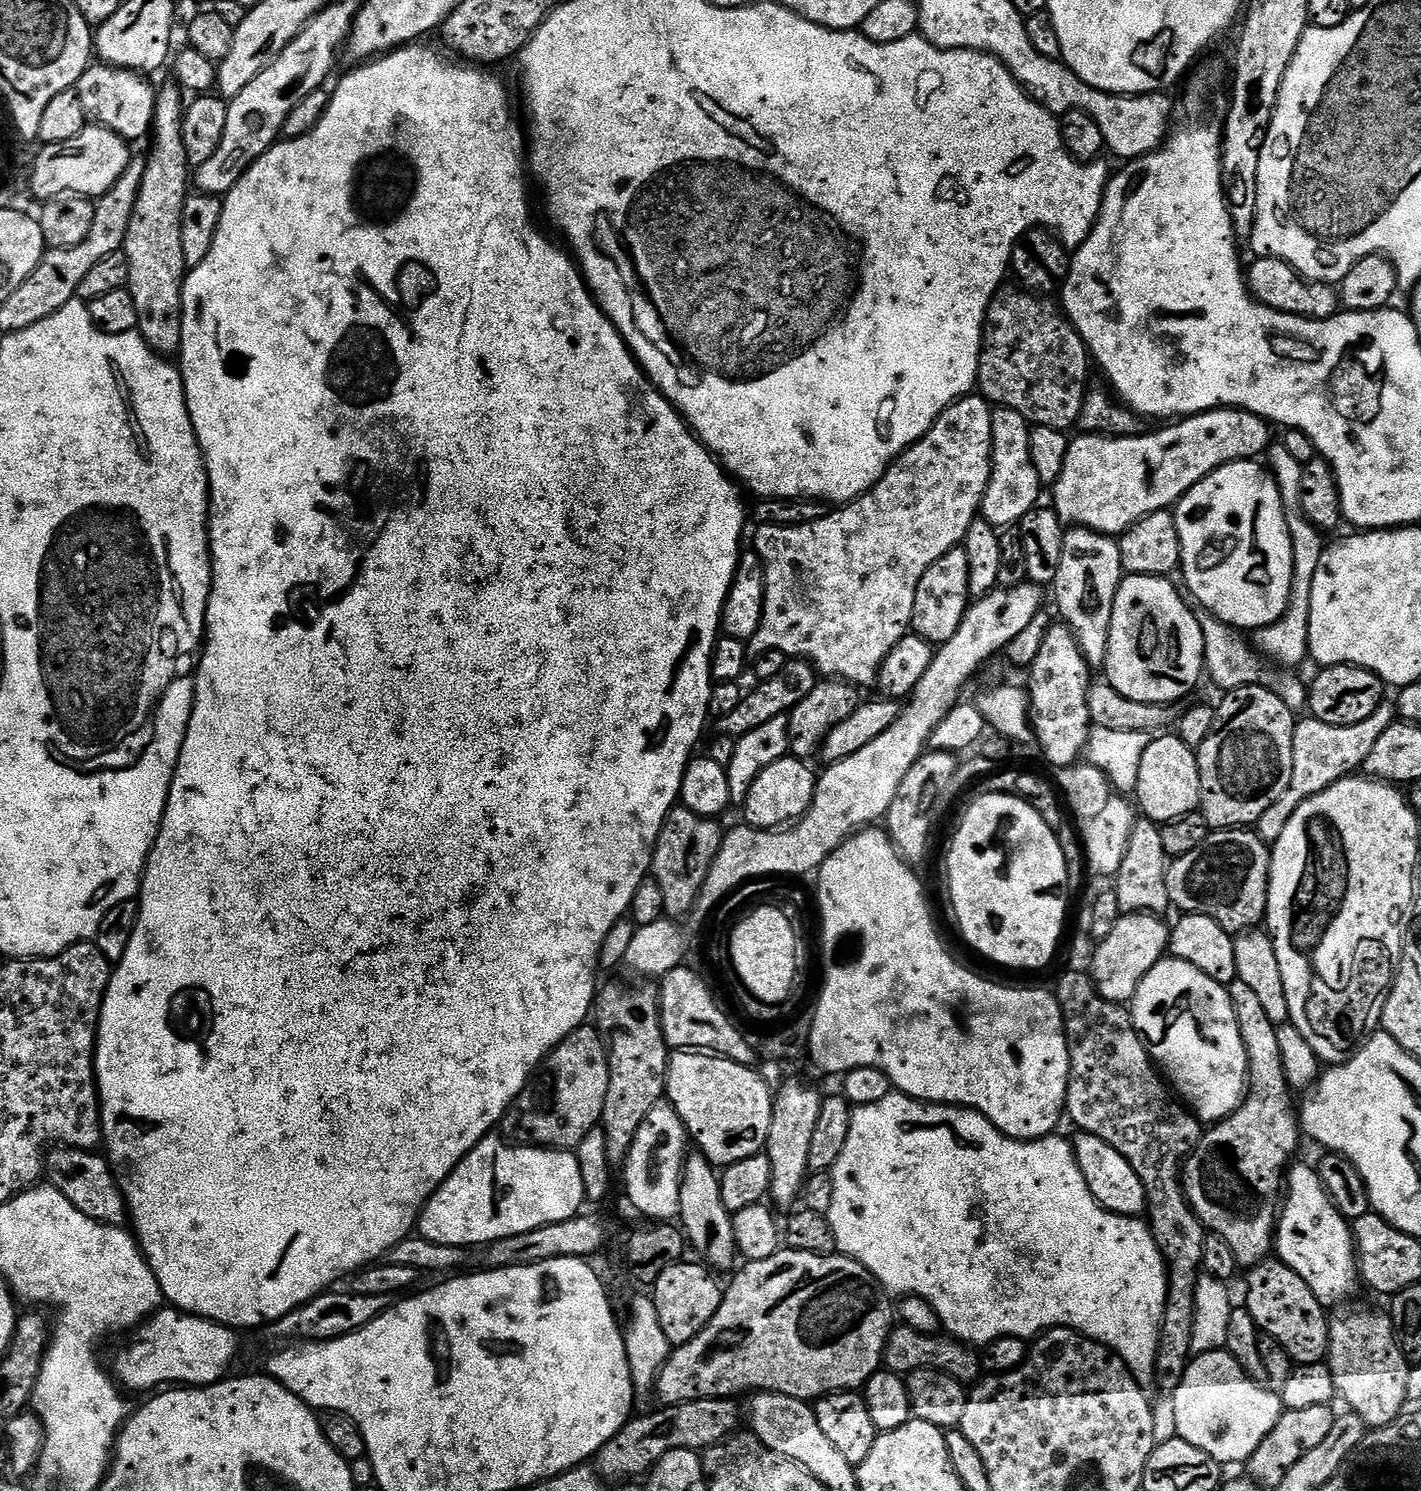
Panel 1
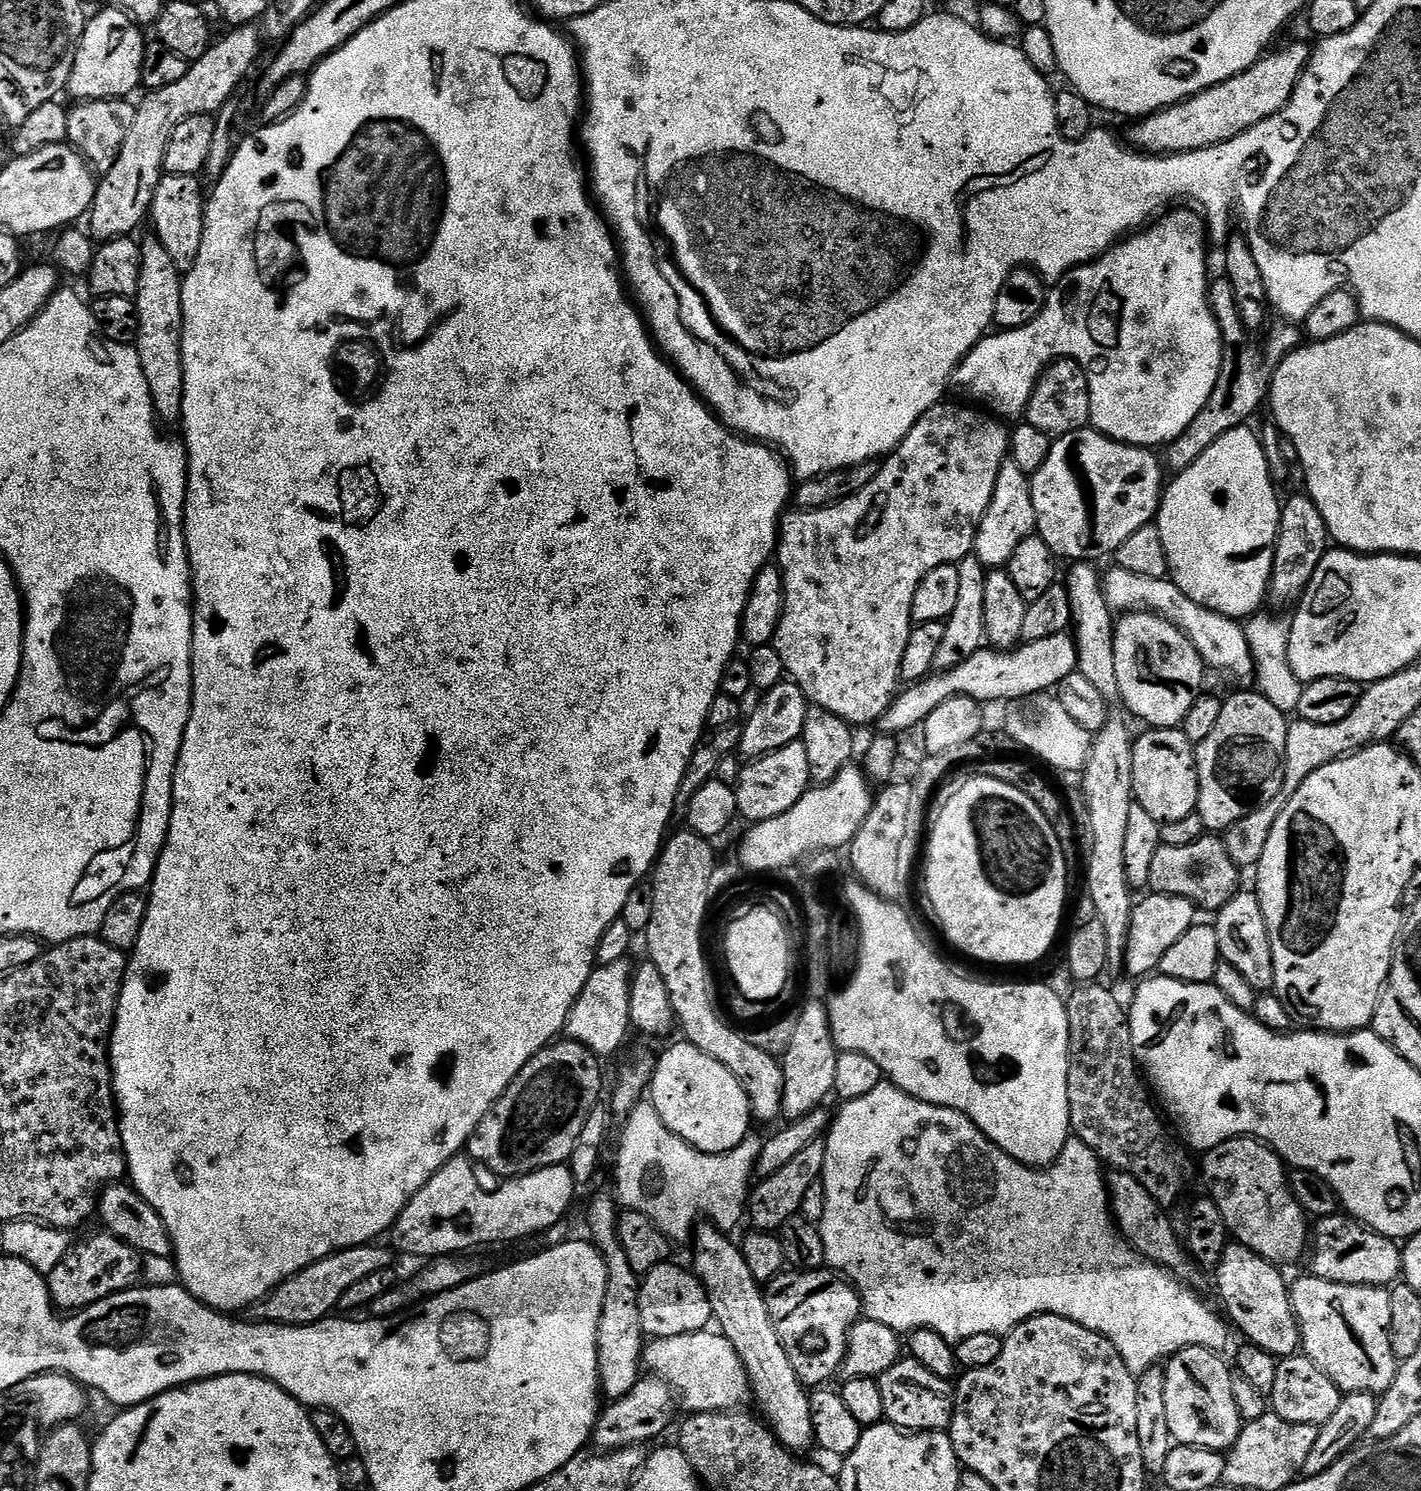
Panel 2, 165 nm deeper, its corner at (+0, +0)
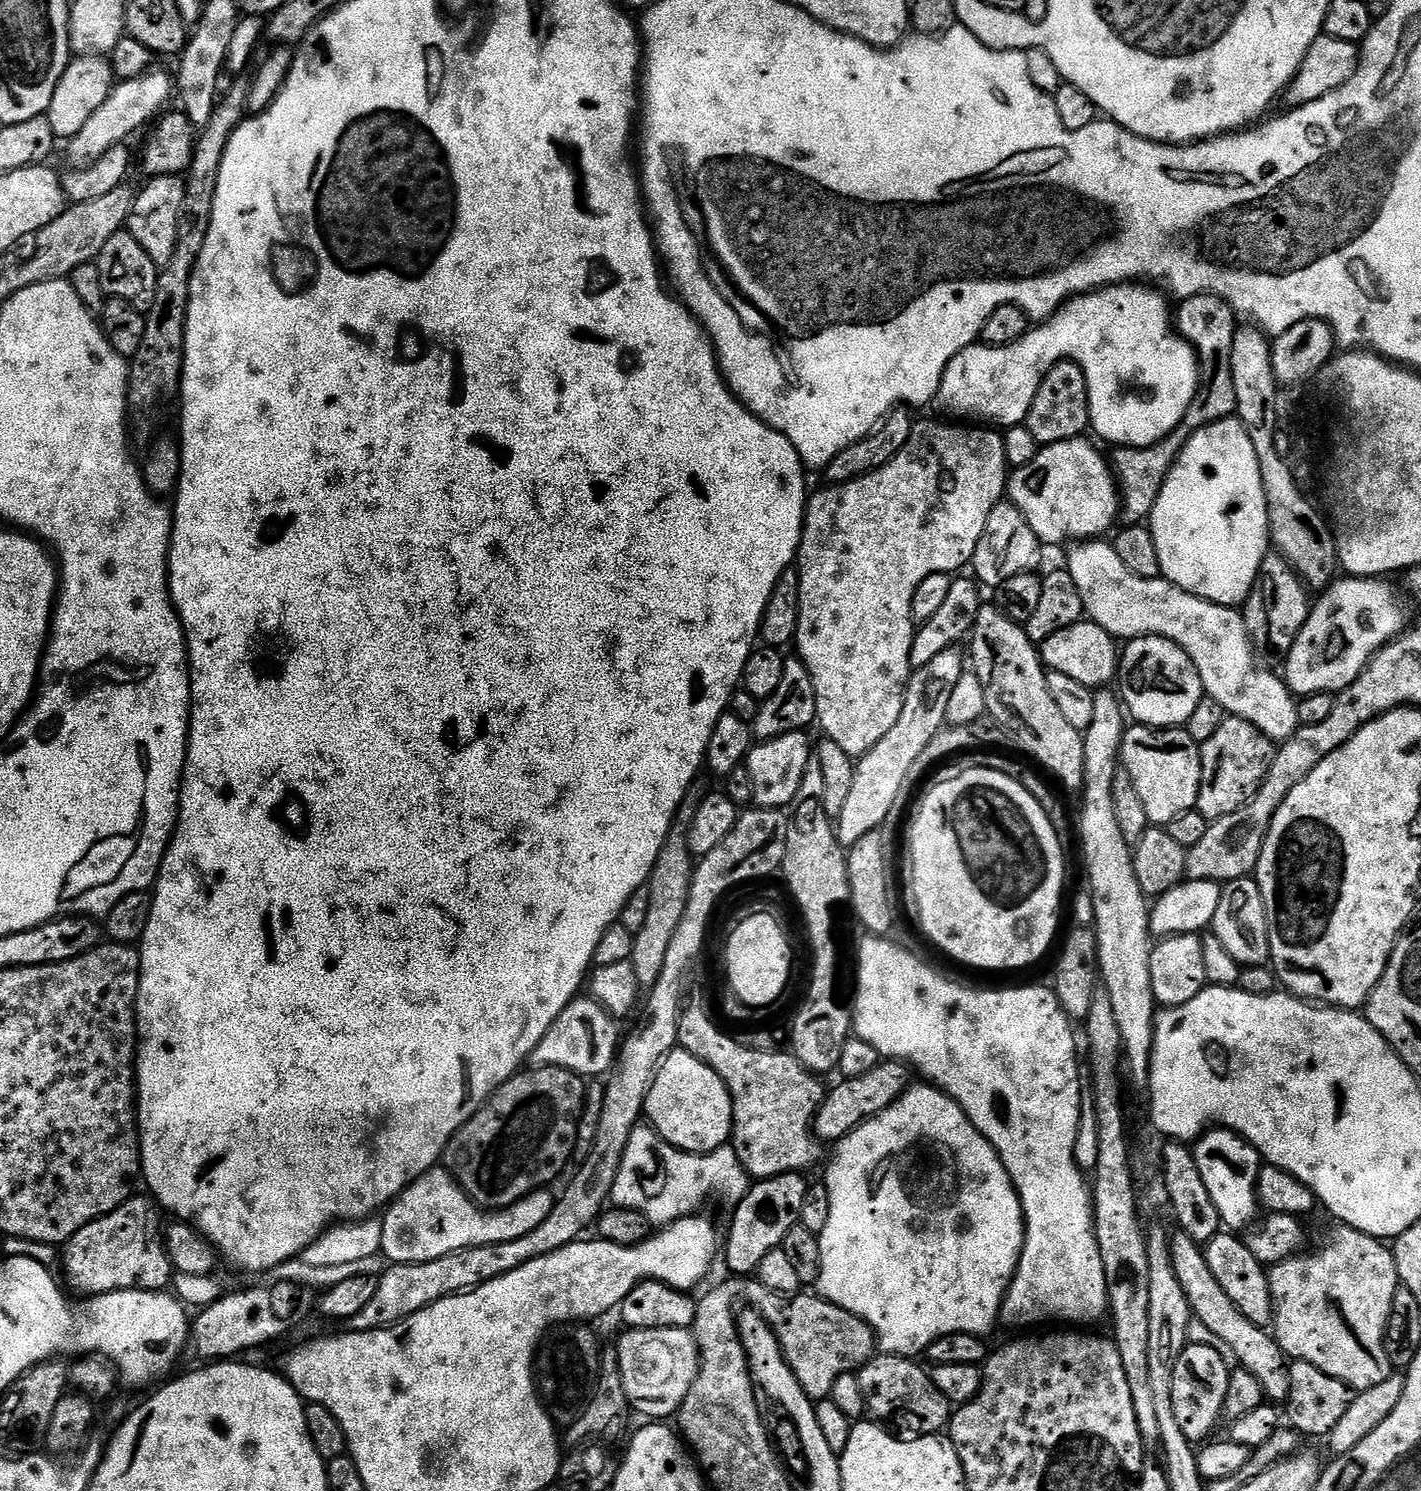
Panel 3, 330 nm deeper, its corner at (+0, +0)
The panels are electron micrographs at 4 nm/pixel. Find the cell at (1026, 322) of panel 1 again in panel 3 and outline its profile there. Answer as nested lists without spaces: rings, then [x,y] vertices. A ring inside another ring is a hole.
[[[1062,360],[1044,375],[1042,386],[1038,386],[1038,394],[1034,394],[1034,402],[1028,411],[1026,427],[1040,446],[1074,440],[1089,431],[1088,379],[1079,366],[1070,360]]]

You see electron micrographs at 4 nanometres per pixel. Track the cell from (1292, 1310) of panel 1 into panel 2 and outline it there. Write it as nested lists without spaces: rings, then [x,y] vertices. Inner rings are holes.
[[[1229,1243],[1222,1262],[1215,1268],[1216,1288],[1224,1303],[1227,1319],[1244,1335],[1249,1344],[1257,1344],[1272,1356],[1283,1358],[1301,1351],[1300,1323],[1294,1314],[1289,1281],[1271,1260],[1264,1260],[1245,1244]]]

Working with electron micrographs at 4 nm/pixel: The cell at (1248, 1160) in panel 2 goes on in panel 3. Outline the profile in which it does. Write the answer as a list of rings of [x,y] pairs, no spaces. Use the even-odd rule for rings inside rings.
[[[1216,1126],[1195,1141],[1192,1153],[1198,1174],[1202,1174],[1202,1183],[1214,1201],[1214,1210],[1218,1210],[1221,1225],[1228,1230],[1247,1229],[1258,1216],[1256,1179],[1262,1167],[1260,1151],[1237,1132]]]

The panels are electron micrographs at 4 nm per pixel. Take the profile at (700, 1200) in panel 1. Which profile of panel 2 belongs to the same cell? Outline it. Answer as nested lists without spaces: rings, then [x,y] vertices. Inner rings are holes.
[[[704,1222],[694,1233],[696,1240],[696,1268],[694,1275],[708,1290],[710,1306],[720,1335],[725,1336],[738,1350],[742,1366],[746,1366],[748,1383],[752,1386],[752,1395],[764,1411],[763,1419],[768,1428],[775,1433],[777,1440],[793,1453],[800,1454],[803,1448],[812,1448],[812,1423],[810,1422],[809,1393],[801,1384],[786,1350],[772,1325],[768,1313],[768,1302],[762,1291],[761,1281],[750,1274],[746,1258],[739,1247],[731,1244],[729,1237],[715,1224]]]

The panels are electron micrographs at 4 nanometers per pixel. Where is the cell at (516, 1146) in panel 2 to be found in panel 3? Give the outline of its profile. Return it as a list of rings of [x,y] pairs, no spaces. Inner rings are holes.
[[[565,1068],[517,1072],[456,1131],[454,1138],[450,1138],[442,1157],[443,1167],[478,1207],[489,1210],[508,1208],[532,1192],[547,1189],[548,1183],[558,1179],[560,1171],[572,1160],[585,1095],[585,1077]]]

